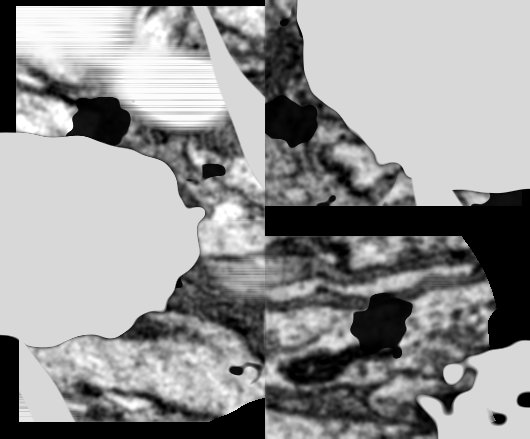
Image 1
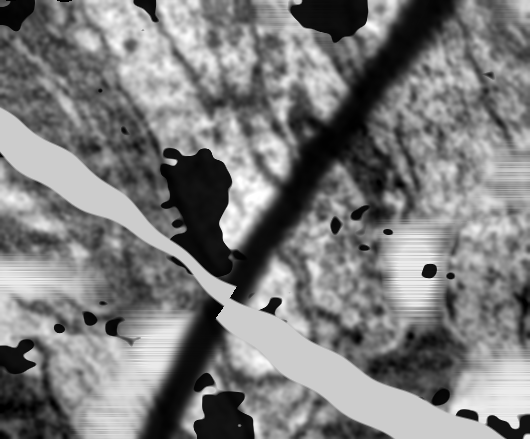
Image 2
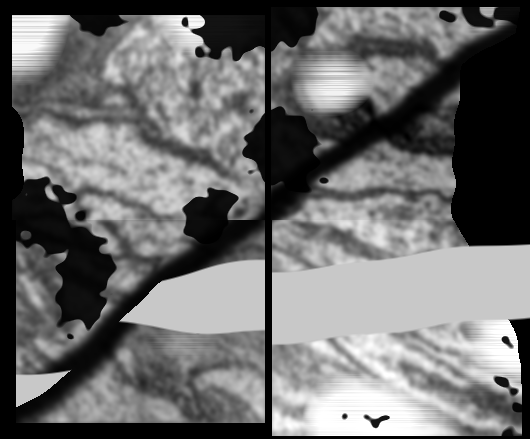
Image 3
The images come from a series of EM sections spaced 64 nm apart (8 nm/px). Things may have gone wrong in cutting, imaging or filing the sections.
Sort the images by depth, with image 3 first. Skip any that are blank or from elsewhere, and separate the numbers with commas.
3, 2, 1

